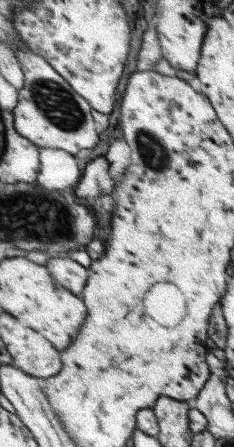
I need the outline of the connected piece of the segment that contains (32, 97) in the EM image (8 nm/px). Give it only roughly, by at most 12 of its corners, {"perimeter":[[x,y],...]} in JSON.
{"perimeter":[[42,55],[27,75],[17,129],[42,147],[100,143],[92,104]]}

